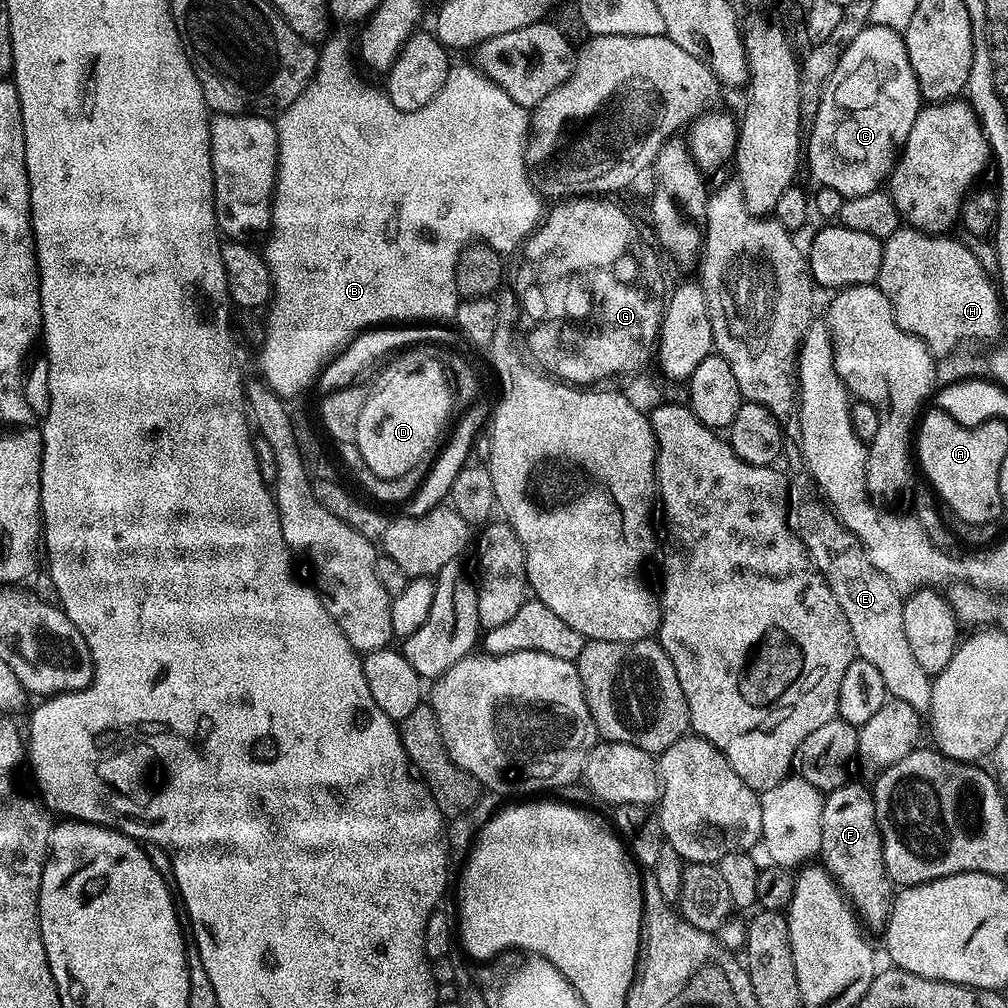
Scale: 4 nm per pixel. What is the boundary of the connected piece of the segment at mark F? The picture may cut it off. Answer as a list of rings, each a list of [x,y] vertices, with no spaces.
[[[849,782],[825,795],[819,859],[824,871],[843,893],[859,923],[865,929],[883,929],[892,911],[894,885],[884,865],[882,838],[880,828],[876,825],[876,807],[872,801],[871,787],[863,788],[860,784]]]

